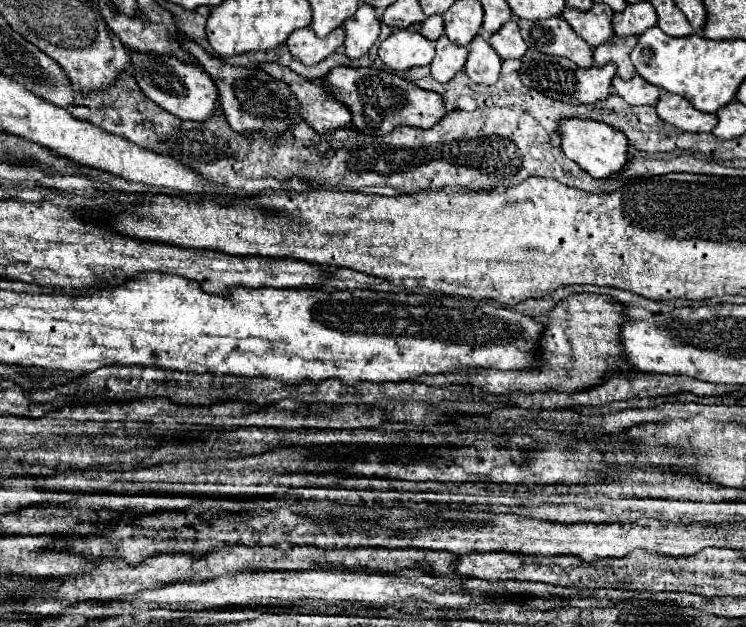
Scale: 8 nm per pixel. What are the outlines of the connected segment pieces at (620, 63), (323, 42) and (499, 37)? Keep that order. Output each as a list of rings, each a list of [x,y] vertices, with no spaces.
[[[612,36],[606,44],[594,48],[592,58],[598,66],[614,62],[618,66],[618,76],[628,80],[628,78],[634,78],[634,74],[636,74],[632,62],[630,62],[630,52],[634,46],[636,46],[636,36],[626,36],[626,38]]]
[[[310,28],[294,30],[288,38],[288,48],[302,64],[318,64],[334,54],[344,44],[344,28],[336,28],[326,38],[318,38]]]
[[[506,22],[498,32],[494,32],[488,42],[496,50],[496,54],[506,60],[506,58],[522,58],[526,52],[526,42],[520,36],[520,28],[516,22]]]

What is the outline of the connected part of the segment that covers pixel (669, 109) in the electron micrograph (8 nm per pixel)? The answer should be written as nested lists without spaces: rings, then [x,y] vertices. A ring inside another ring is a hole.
[[[662,92],[656,104],[656,112],[664,122],[670,122],[672,126],[686,132],[712,132],[712,128],[718,124],[714,114],[700,112],[686,98],[670,92]]]

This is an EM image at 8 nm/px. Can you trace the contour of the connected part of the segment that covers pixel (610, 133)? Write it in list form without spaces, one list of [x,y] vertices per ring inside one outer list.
[[[560,118],[558,134],[560,134],[560,146],[564,154],[570,160],[574,160],[580,168],[584,168],[592,178],[612,176],[620,172],[628,160],[628,138],[620,130],[604,122],[580,120],[580,118]]]

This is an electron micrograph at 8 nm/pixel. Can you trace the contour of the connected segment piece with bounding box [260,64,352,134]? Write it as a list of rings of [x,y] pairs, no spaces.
[[[262,64],[260,68],[264,70],[266,66],[272,78],[278,78],[290,86],[294,98],[298,98],[298,104],[302,106],[302,120],[316,132],[326,134],[330,130],[350,126],[350,110],[342,106],[334,96],[330,96],[318,82],[310,82],[280,64]]]

